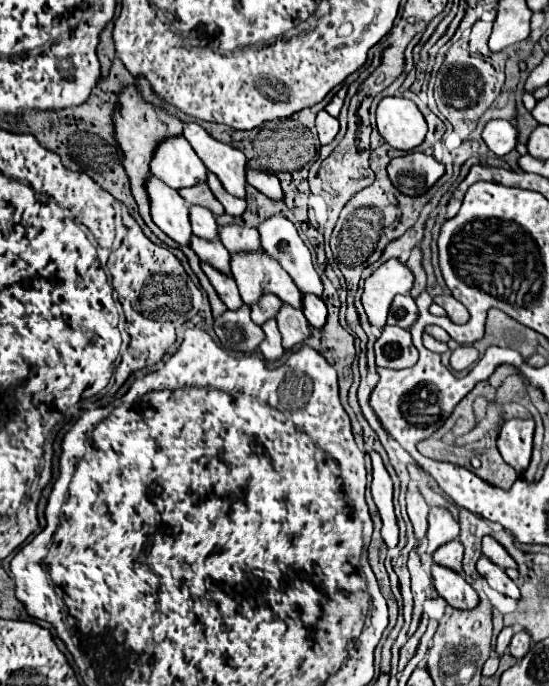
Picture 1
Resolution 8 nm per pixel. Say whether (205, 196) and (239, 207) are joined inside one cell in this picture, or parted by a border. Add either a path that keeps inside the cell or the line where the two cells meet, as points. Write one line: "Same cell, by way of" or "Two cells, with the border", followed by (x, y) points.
Two cells, with the border (206, 182), (211, 192), (213, 192), (213, 196), (223, 205), (225, 213)

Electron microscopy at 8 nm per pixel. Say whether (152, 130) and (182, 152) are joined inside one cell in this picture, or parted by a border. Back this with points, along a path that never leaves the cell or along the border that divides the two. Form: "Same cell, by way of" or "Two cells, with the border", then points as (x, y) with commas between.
Two cells, with the border (150, 171), (151, 158), (157, 144), (160, 144), (163, 138), (182, 135)

